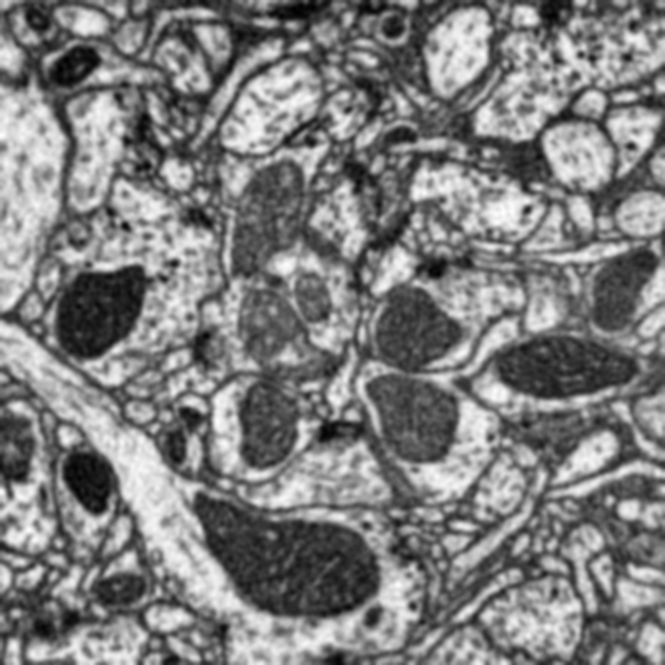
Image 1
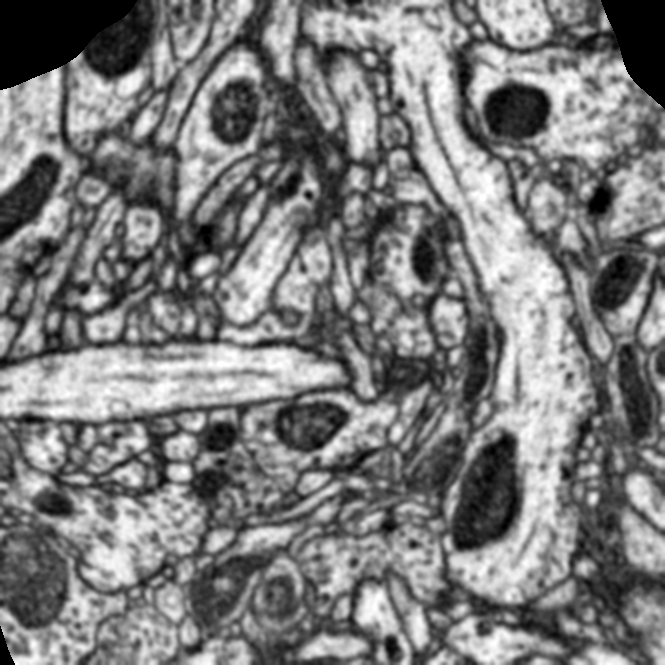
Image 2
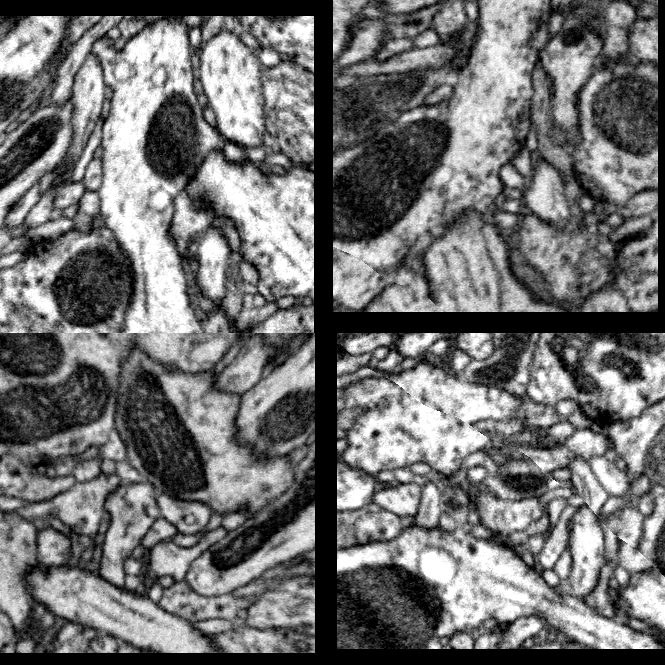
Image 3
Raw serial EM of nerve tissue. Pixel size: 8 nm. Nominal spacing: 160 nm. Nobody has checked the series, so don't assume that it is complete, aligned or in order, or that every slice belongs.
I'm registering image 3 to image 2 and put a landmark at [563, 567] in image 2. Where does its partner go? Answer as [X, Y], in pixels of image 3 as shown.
[434, 270]

